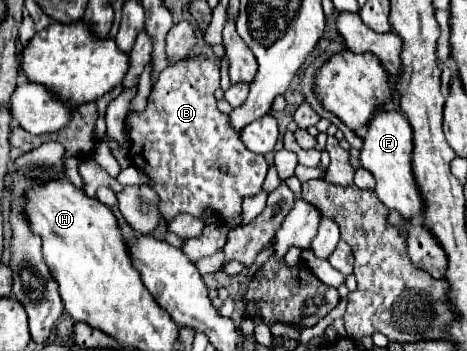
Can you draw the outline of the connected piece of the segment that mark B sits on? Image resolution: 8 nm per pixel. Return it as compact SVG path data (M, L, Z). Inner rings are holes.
M190 56L174 66L168 66L158 76L152 94L148 98L148 106L144 112L128 112L126 126L130 134L130 158L132 164L148 178L148 186L158 194L160 204L158 210L162 218L172 222L178 214L190 214L194 218L204 218L206 210L214 210L222 220L236 218L242 212L242 200L246 196L256 196L262 190L268 162L264 156L250 152L240 140L230 124L226 122L226 114L216 108L214 92L220 86L220 70L218 66L204 56Z

